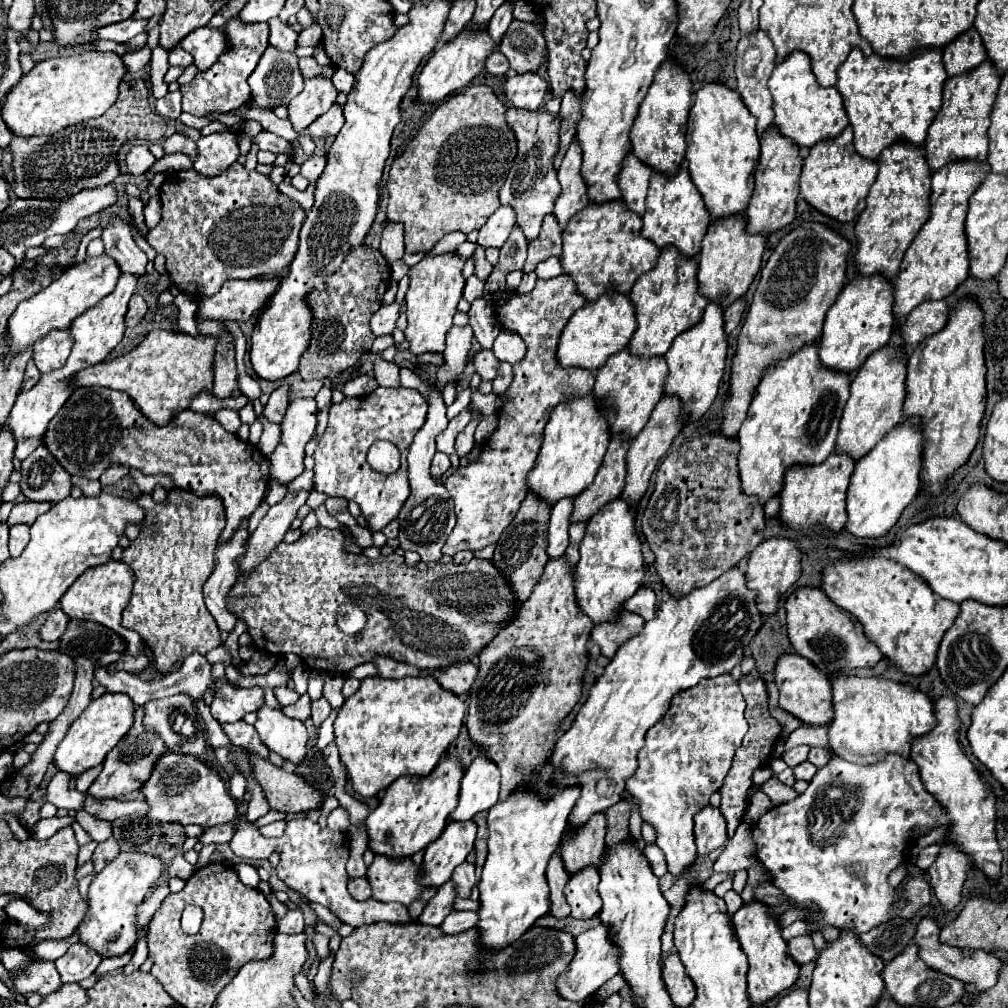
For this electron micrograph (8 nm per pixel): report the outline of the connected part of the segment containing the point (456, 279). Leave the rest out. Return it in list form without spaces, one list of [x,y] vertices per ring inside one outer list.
[[[446,252],[446,254],[436,254],[430,256],[426,254],[416,266],[408,268],[408,276],[410,276],[410,288],[406,292],[406,316],[408,316],[408,328],[406,328],[406,340],[410,342],[410,352],[414,354],[424,354],[424,352],[442,352],[444,350],[444,338],[446,332],[452,326],[452,318],[456,314],[456,304],[462,298],[464,292],[464,276],[462,276],[462,268],[464,268],[466,258],[456,254],[456,252]]]

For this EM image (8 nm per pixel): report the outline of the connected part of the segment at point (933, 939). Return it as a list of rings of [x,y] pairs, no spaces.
[[[922,918],[920,924],[918,924],[918,932],[914,936],[914,942],[918,944],[920,948],[920,958],[930,966],[930,968],[936,968],[938,972],[942,974],[948,974],[948,976],[954,976],[958,980],[964,980],[964,982],[970,982],[974,984],[978,990],[990,990],[992,986],[996,986],[996,980],[998,980],[998,974],[1000,974],[1000,968],[1002,968],[1002,960],[996,958],[994,954],[990,952],[982,952],[982,950],[966,950],[966,948],[956,948],[956,946],[950,946],[950,944],[942,944],[940,941],[940,929],[932,918]]]

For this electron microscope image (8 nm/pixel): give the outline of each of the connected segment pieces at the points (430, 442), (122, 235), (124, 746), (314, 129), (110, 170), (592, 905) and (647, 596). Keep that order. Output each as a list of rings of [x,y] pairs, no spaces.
[[[416,366],[414,372],[420,376],[420,380],[428,386],[428,416],[424,426],[418,430],[418,434],[414,436],[414,442],[408,450],[408,478],[410,478],[410,496],[404,502],[398,520],[400,520],[400,548],[402,550],[414,550],[420,554],[422,562],[432,562],[432,560],[440,560],[442,558],[442,548],[444,548],[444,540],[448,540],[448,534],[454,530],[456,524],[456,516],[454,516],[454,504],[452,498],[448,494],[448,490],[444,486],[438,486],[432,476],[430,476],[430,460],[436,452],[436,444],[434,438],[444,432],[444,428],[448,426],[448,418],[446,418],[446,404],[442,400],[442,392],[436,392],[436,388],[432,388],[432,380],[428,370],[424,370],[422,366]]]
[[[112,214],[106,220],[106,226],[102,228],[100,238],[104,240],[106,254],[118,262],[122,272],[132,272],[138,276],[146,274],[148,258],[132,240],[130,226],[118,214]]]
[[[136,708],[134,726],[120,740],[120,744],[116,744],[116,748],[108,752],[108,756],[104,760],[104,770],[94,780],[94,784],[88,788],[90,796],[96,796],[96,798],[118,798],[118,796],[124,796],[128,792],[138,790],[142,786],[142,782],[148,780],[156,758],[166,752],[166,746],[164,746],[164,742],[158,736],[154,736],[152,732],[144,732],[142,714],[144,714],[142,708]]]
[[[334,104],[324,116],[316,118],[310,126],[308,126],[308,134],[312,138],[320,138],[320,136],[336,136],[340,132],[344,124],[344,116],[342,116],[342,106]]]
[[[142,78],[124,80],[120,84],[120,96],[116,104],[100,118],[92,118],[74,126],[68,126],[52,136],[12,138],[10,148],[14,152],[14,182],[12,190],[18,198],[68,198],[82,190],[110,184],[120,172],[116,164],[118,148],[132,138],[158,140],[166,132],[166,120],[152,112],[148,104],[148,90]]]
[[[594,866],[582,868],[580,872],[572,874],[564,894],[568,904],[572,906],[574,918],[592,918],[600,912],[602,900],[598,896],[598,880],[600,876]]]
[[[648,586],[638,588],[638,592],[624,602],[624,608],[630,610],[630,612],[640,614],[644,620],[654,618],[654,612],[656,612],[656,594],[654,594],[654,590],[648,588]]]

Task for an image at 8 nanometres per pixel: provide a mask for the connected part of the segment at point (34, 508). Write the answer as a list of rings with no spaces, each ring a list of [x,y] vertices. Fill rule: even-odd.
[[[20,502],[20,504],[14,504],[12,512],[10,512],[10,518],[6,520],[10,526],[14,524],[32,524],[40,514],[46,514],[50,510],[50,502]]]

